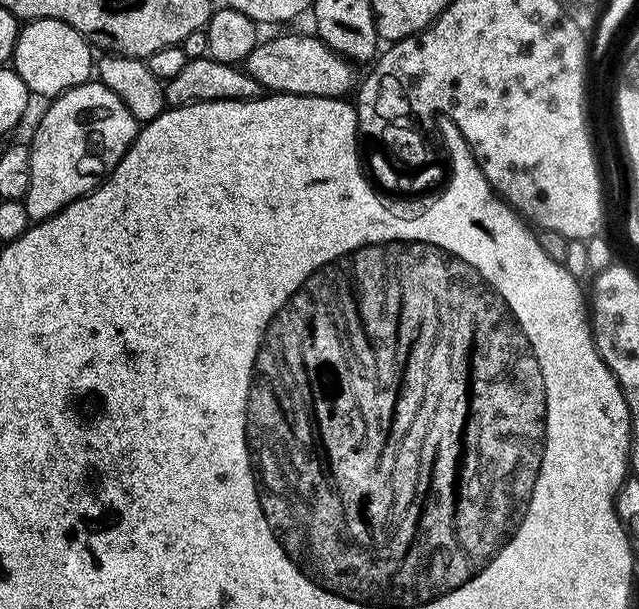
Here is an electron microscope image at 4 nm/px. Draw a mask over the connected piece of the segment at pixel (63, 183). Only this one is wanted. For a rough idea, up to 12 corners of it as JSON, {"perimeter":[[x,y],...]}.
{"perimeter":[[99,79],[51,102],[30,140],[29,222],[92,192],[138,132]]}

